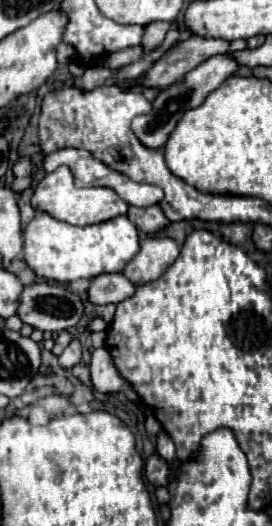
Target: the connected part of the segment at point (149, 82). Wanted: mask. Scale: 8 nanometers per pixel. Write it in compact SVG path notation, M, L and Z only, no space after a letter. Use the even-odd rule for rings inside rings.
M192 34L188 40L178 42L172 46L162 58L152 66L152 70L146 74L142 80L146 86L156 86L156 88L166 88L174 84L178 78L182 78L186 72L202 64L204 60L218 56L218 54L228 54L228 42L226 40L214 40L214 38L200 38Z

